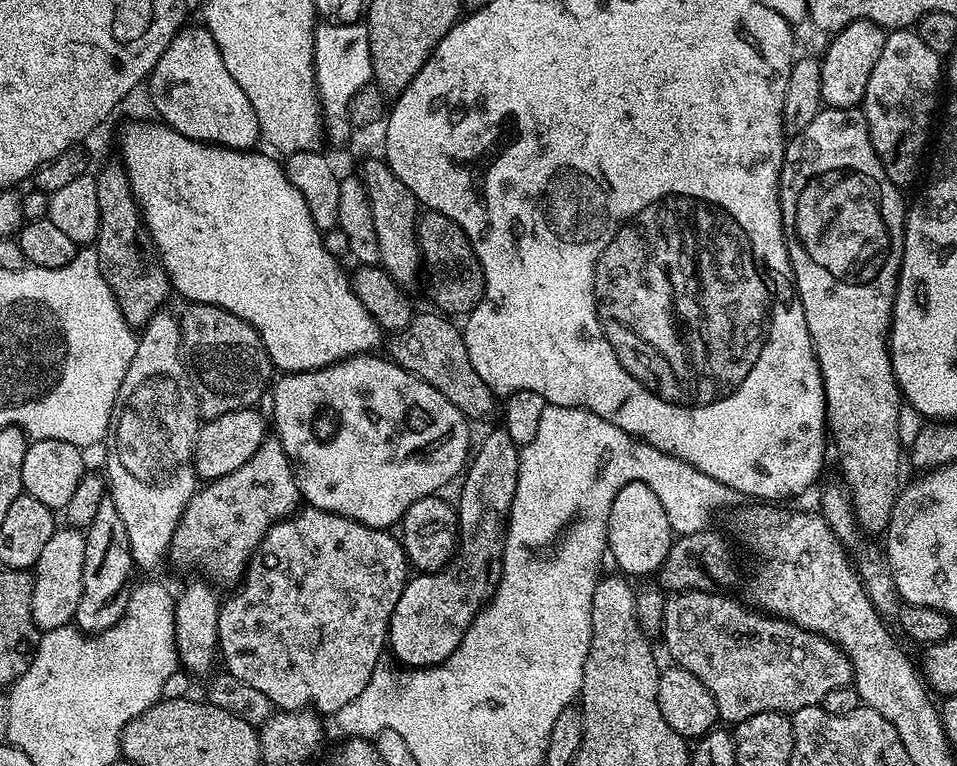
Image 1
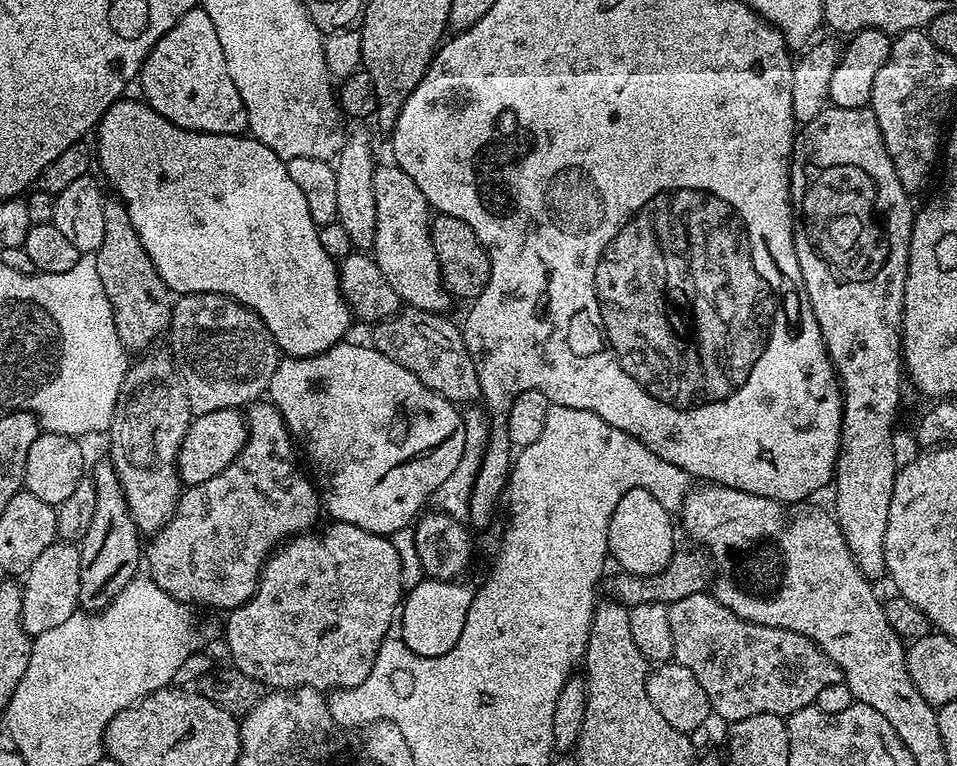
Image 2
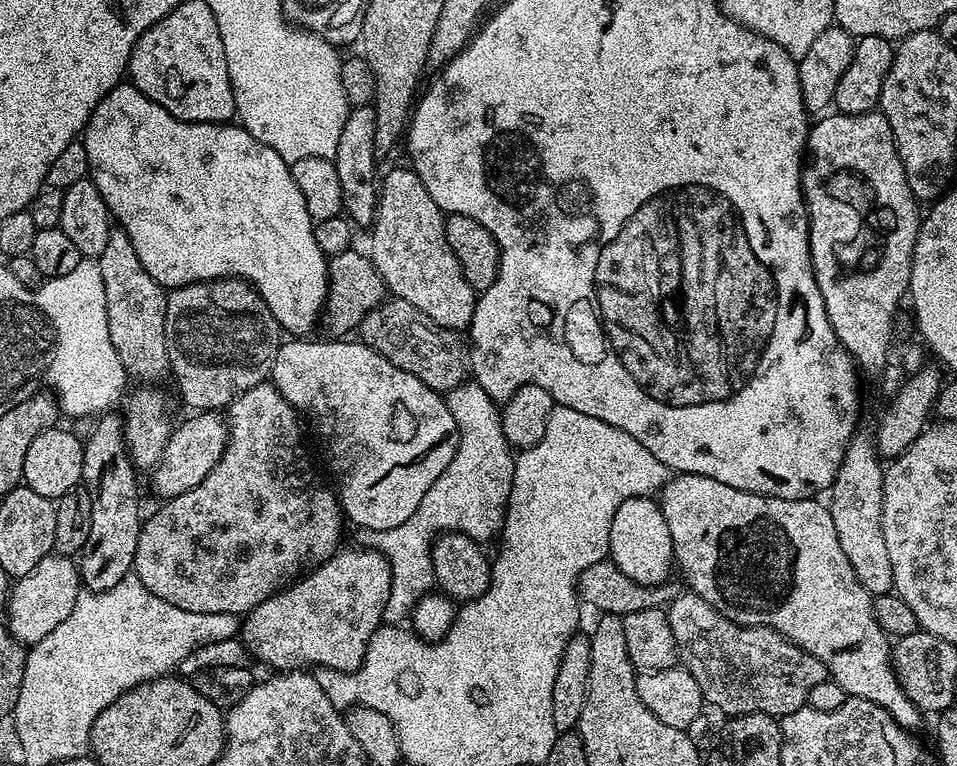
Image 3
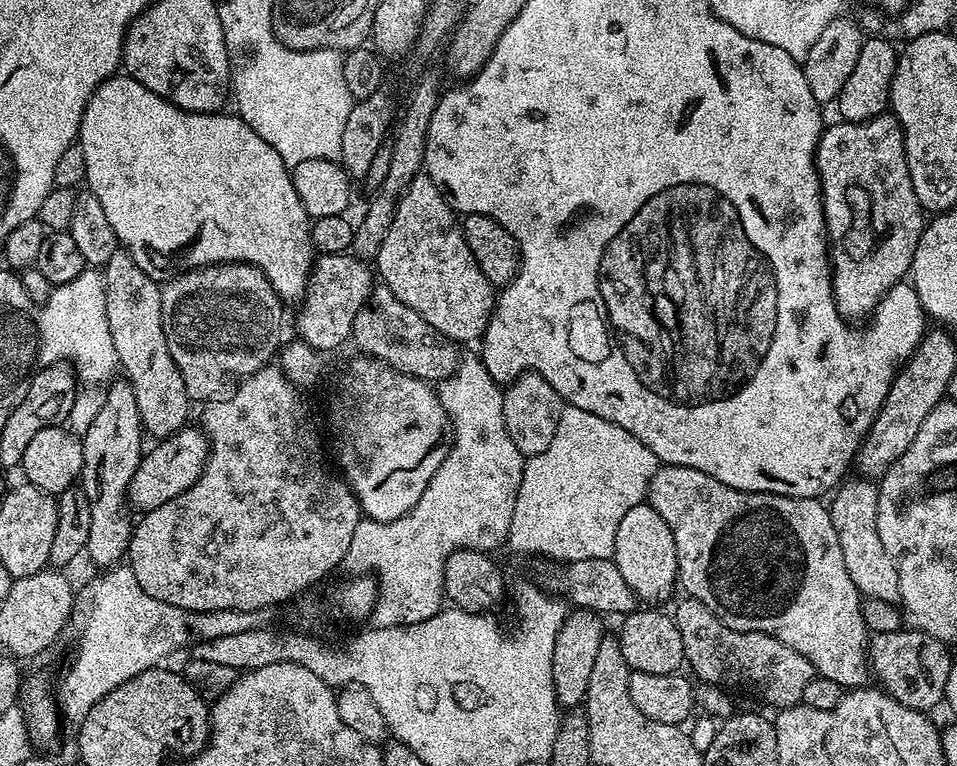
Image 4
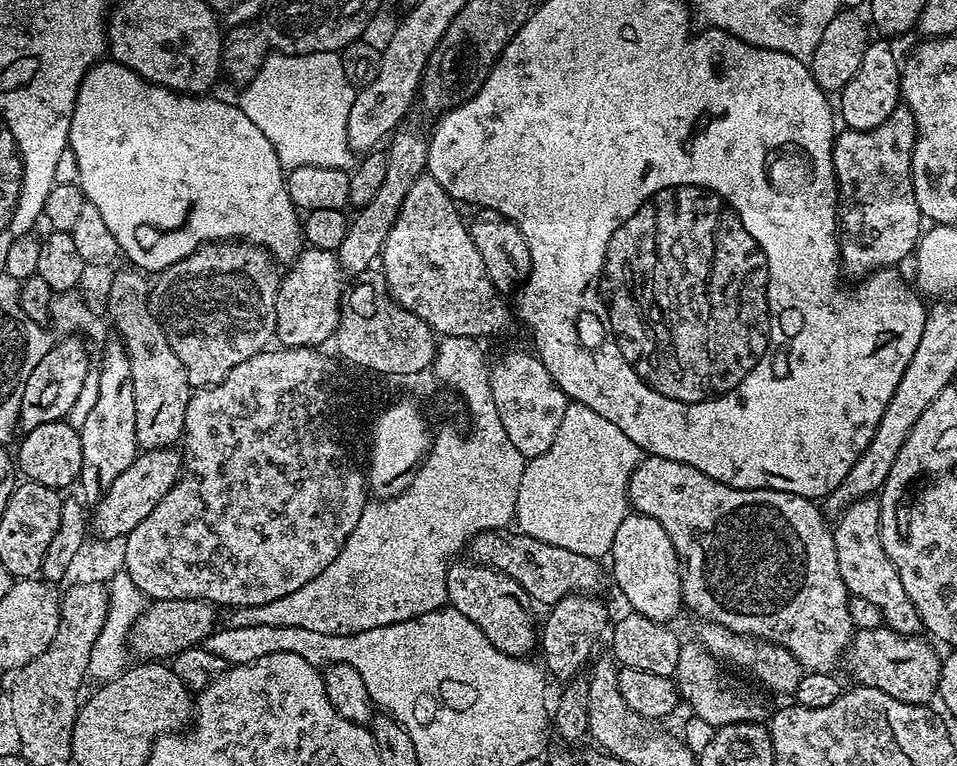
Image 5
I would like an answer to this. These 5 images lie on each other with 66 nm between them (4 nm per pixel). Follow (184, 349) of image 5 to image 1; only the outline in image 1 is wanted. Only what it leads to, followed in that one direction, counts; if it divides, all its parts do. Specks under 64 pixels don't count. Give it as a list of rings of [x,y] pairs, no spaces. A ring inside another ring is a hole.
[[[189,303],[187,307],[178,316],[180,342],[201,417],[221,416],[239,408],[259,405],[259,400],[263,396],[265,399],[273,383],[274,369],[258,332],[250,326],[250,322],[218,306]]]

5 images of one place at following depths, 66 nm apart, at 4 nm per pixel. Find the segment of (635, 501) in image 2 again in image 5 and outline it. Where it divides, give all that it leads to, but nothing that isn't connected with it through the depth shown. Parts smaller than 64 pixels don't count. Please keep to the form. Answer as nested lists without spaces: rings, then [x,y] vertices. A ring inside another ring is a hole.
[[[633,511],[625,516],[622,526],[618,526],[618,534],[614,534],[610,561],[610,576],[616,579],[628,608],[633,613],[645,615],[658,624],[667,625],[679,614],[684,604],[684,591],[680,581],[680,563],[674,550],[674,542],[670,542],[670,534],[654,522],[654,518]]]

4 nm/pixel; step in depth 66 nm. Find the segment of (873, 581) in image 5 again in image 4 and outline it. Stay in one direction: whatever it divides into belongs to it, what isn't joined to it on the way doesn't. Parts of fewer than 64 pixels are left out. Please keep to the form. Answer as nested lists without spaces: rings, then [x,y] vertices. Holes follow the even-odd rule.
[[[848,478],[835,489],[831,497],[830,511],[834,530],[838,530],[838,542],[842,546],[842,558],[846,561],[846,570],[850,573],[854,586],[861,597],[882,598],[882,602],[896,604],[900,598],[898,570],[878,538],[878,494],[879,487],[867,478]]]

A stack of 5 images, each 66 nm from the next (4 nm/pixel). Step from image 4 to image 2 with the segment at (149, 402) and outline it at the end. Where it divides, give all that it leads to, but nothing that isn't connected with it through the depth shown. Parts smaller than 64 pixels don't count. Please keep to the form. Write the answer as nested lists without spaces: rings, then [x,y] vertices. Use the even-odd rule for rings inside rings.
[[[119,198],[105,199],[104,213],[106,231],[102,246],[94,253],[98,278],[102,278],[102,286],[114,310],[114,326],[122,346],[129,353],[143,354],[155,345],[152,343],[159,336],[167,333],[168,324],[172,321],[174,296],[162,282],[158,270],[154,270],[150,254],[146,254],[138,238],[138,230],[134,230],[134,222],[130,222],[130,214],[126,214],[124,201]]]

